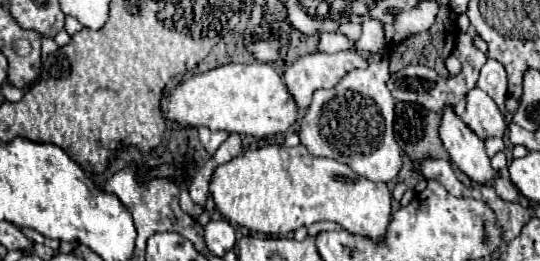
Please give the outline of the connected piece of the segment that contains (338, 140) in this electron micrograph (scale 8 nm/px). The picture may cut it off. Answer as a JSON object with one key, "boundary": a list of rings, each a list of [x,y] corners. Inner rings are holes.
{"boundary":[[[382,50],[374,54],[368,68],[348,72],[330,90],[318,90],[300,122],[300,140],[308,152],[312,156],[334,158],[342,164],[348,164],[358,176],[374,182],[394,180],[402,168],[402,151],[394,140],[392,130],[396,100],[386,88],[388,78],[388,54]]]}

